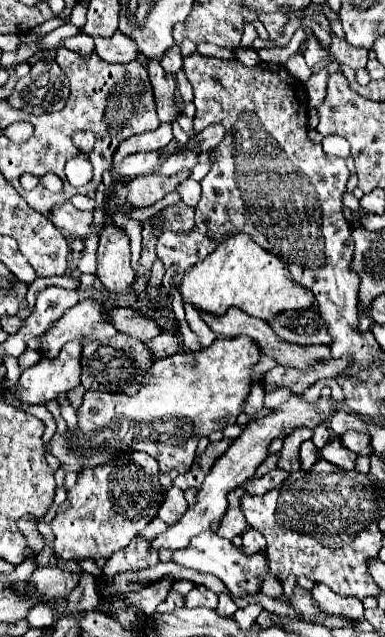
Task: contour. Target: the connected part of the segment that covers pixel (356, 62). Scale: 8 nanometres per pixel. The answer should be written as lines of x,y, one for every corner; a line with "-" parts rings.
333,35
333,45
331,45
329,53
331,53
333,59
337,59
339,63
349,65
351,69
361,69
368,62
367,49
355,49
353,45
347,45
347,41
339,39
337,35

